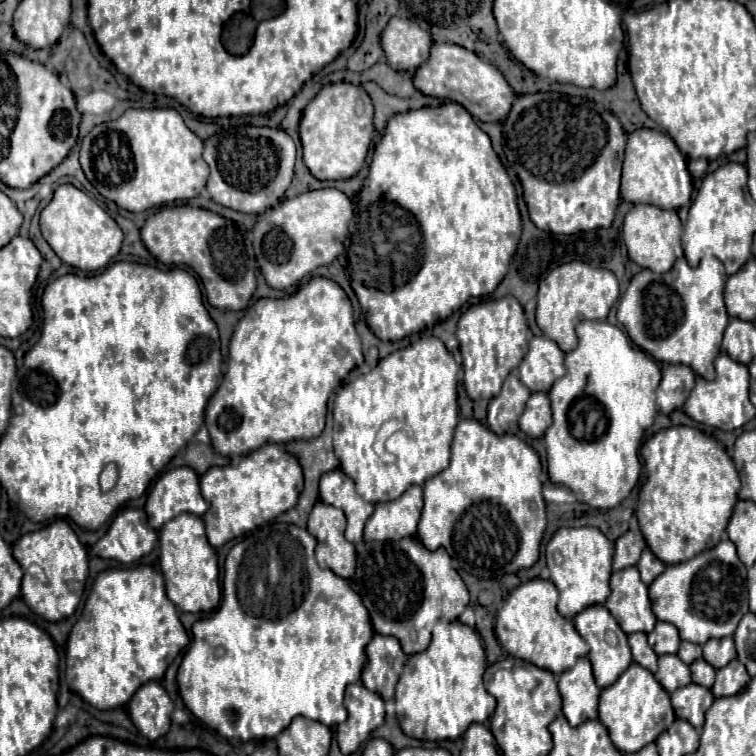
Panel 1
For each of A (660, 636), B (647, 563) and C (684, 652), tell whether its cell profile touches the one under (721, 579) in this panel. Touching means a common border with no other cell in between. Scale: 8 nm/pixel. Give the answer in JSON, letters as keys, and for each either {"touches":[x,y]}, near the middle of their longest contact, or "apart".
{"A":{"touches":[673,626]},"B":{"touches":[658,575]},"C":{"touches":[692,641]}}

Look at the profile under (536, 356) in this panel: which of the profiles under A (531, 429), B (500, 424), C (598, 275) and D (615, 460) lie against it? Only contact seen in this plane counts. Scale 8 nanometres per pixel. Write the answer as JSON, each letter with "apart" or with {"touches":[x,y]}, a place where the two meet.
{"A":{"touches":[540,391]},"B":{"touches":[522,382]},"C":{"touches":[554,342]},"D":{"touches":[563,375]}}

